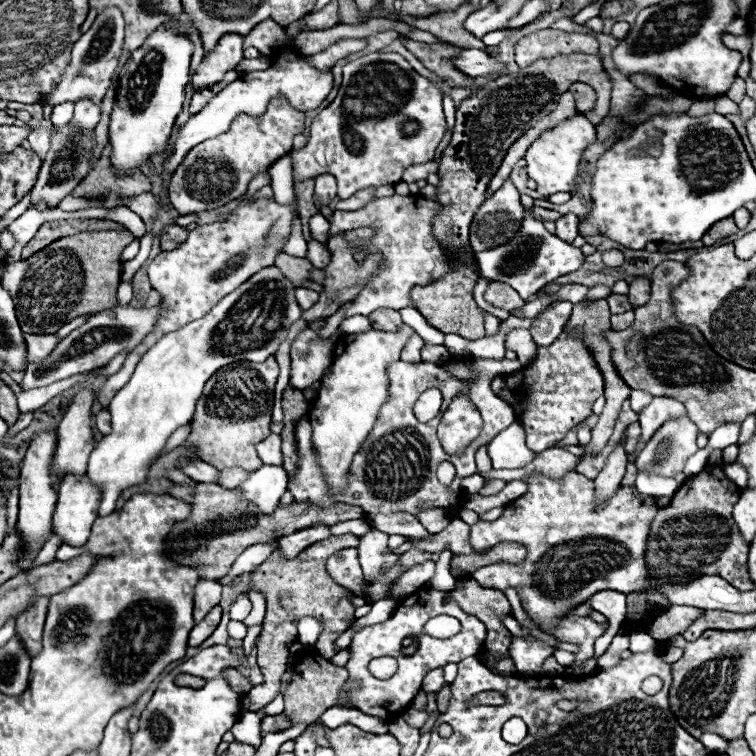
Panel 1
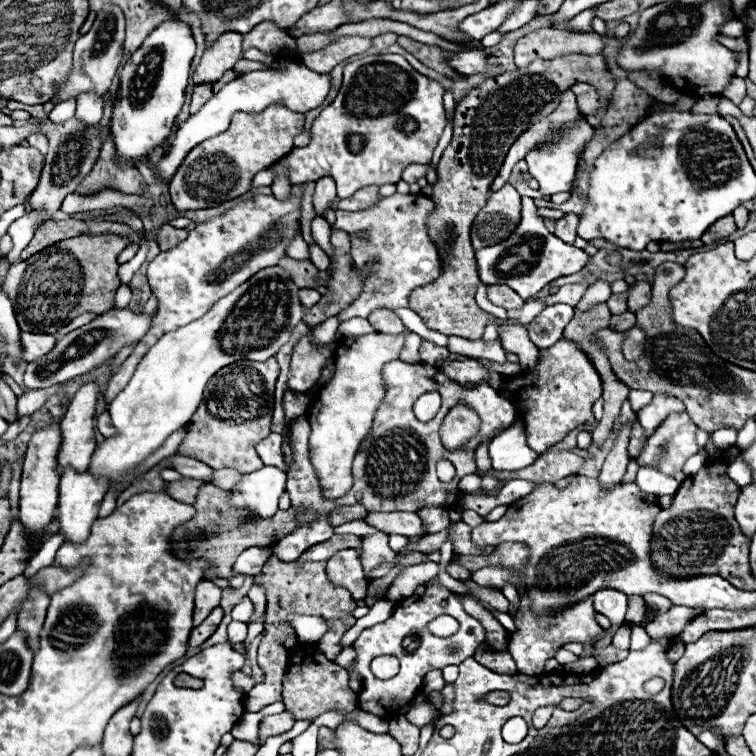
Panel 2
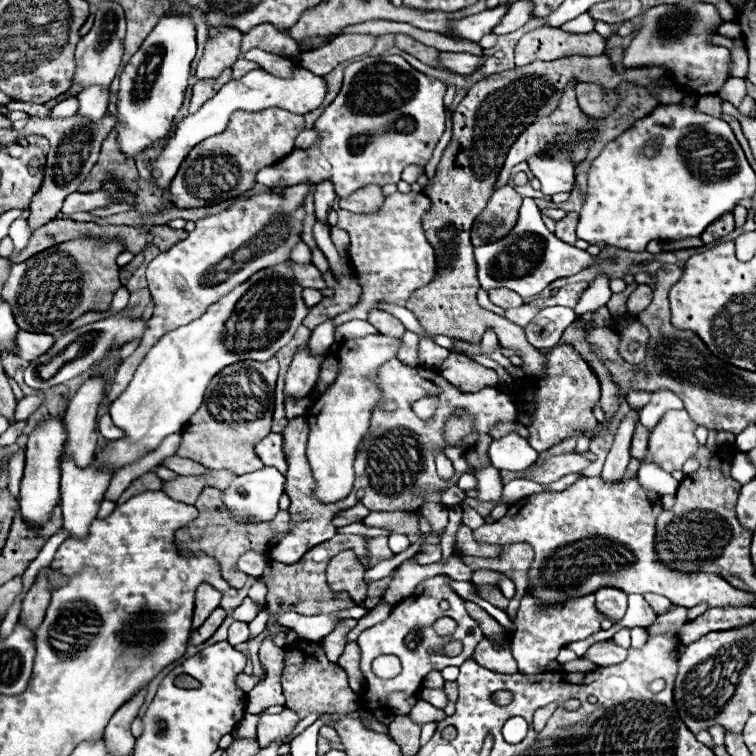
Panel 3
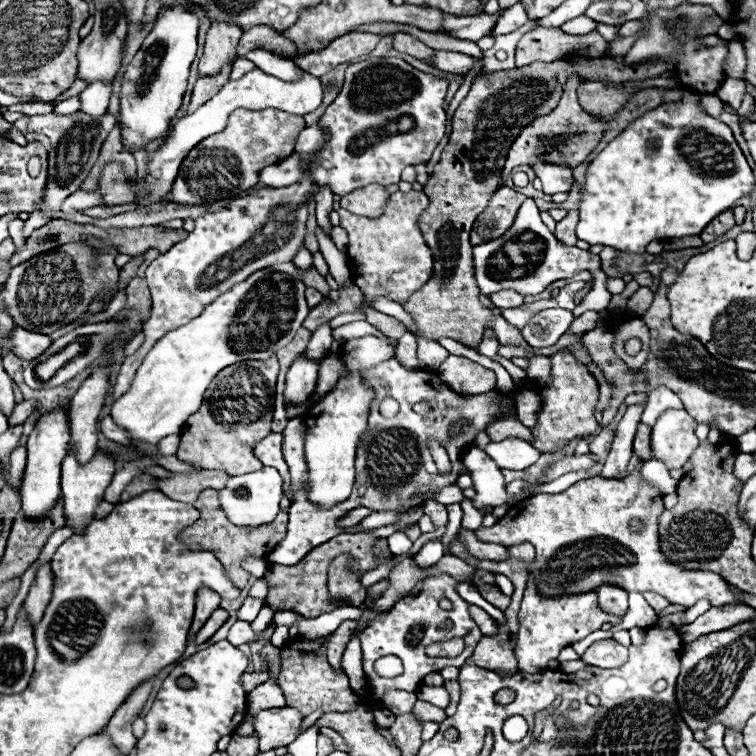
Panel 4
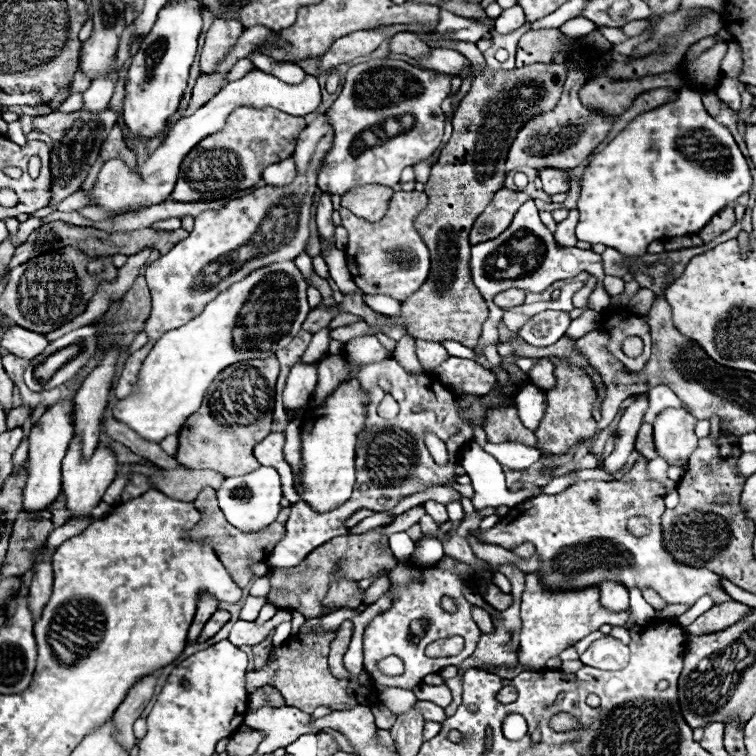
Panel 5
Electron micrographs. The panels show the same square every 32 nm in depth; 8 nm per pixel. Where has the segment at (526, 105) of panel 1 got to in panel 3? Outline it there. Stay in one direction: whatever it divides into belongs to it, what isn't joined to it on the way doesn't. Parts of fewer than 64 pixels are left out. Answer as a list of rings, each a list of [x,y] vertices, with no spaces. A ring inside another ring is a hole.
[[[568,56],[568,58],[558,58],[552,62],[542,62],[536,60],[528,66],[522,68],[514,68],[514,70],[506,70],[500,74],[490,74],[482,80],[478,80],[466,94],[466,98],[460,102],[460,106],[454,110],[452,114],[452,140],[446,146],[440,164],[436,166],[436,176],[426,184],[426,196],[432,200],[430,210],[422,216],[422,228],[426,234],[426,240],[432,244],[434,252],[436,252],[436,276],[432,282],[428,282],[426,286],[422,286],[420,290],[416,290],[410,300],[408,300],[408,310],[414,312],[414,316],[418,318],[420,326],[426,330],[426,334],[434,334],[434,336],[448,336],[448,338],[458,338],[470,344],[476,344],[482,340],[484,328],[490,326],[490,320],[484,316],[482,306],[478,304],[476,296],[480,290],[480,284],[476,284],[476,264],[472,260],[472,244],[470,244],[470,228],[476,220],[476,216],[486,208],[494,186],[496,186],[496,178],[502,170],[502,164],[506,160],[508,148],[514,144],[514,140],[520,136],[520,132],[524,128],[528,128],[532,122],[536,122],[542,116],[548,116],[560,102],[562,90],[564,86],[576,78],[580,82],[596,82],[602,88],[616,88],[622,80],[634,82],[638,86],[644,86],[652,92],[658,94],[662,104],[668,102],[680,102],[684,98],[684,94],[678,88],[664,88],[664,86],[656,86],[654,80],[658,80],[664,74],[664,68],[656,66],[656,68],[626,68],[622,74],[618,74],[614,70],[612,60],[608,60],[606,56]]]

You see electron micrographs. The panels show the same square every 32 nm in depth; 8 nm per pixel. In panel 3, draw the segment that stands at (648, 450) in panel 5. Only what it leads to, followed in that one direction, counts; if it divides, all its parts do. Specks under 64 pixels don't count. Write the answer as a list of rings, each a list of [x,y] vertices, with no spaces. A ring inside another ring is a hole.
[[[636,424],[636,430],[634,430],[634,438],[632,438],[632,446],[630,446],[630,452],[634,458],[642,460],[648,452],[648,428],[644,428],[642,424]]]

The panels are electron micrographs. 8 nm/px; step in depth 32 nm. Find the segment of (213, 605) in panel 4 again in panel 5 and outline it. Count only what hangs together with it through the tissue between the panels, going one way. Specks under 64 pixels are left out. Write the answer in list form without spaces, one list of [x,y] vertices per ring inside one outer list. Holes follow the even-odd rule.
[[[204,594],[198,602],[198,610],[196,610],[196,616],[194,616],[194,622],[190,626],[190,632],[188,632],[188,644],[194,644],[198,642],[198,636],[200,636],[200,630],[204,628],[204,624],[208,622],[208,616],[212,616],[212,612],[218,610],[218,600]]]

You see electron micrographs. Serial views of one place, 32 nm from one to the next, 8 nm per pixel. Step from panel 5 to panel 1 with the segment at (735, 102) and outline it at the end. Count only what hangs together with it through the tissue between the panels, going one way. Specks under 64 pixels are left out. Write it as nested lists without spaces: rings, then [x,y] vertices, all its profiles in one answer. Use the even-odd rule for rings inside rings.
[[[736,78],[736,80],[732,82],[732,86],[724,92],[724,96],[728,96],[730,100],[734,100],[736,104],[740,104],[740,102],[742,102],[742,98],[746,96],[746,86],[744,86],[744,80],[742,80],[742,78]]]

